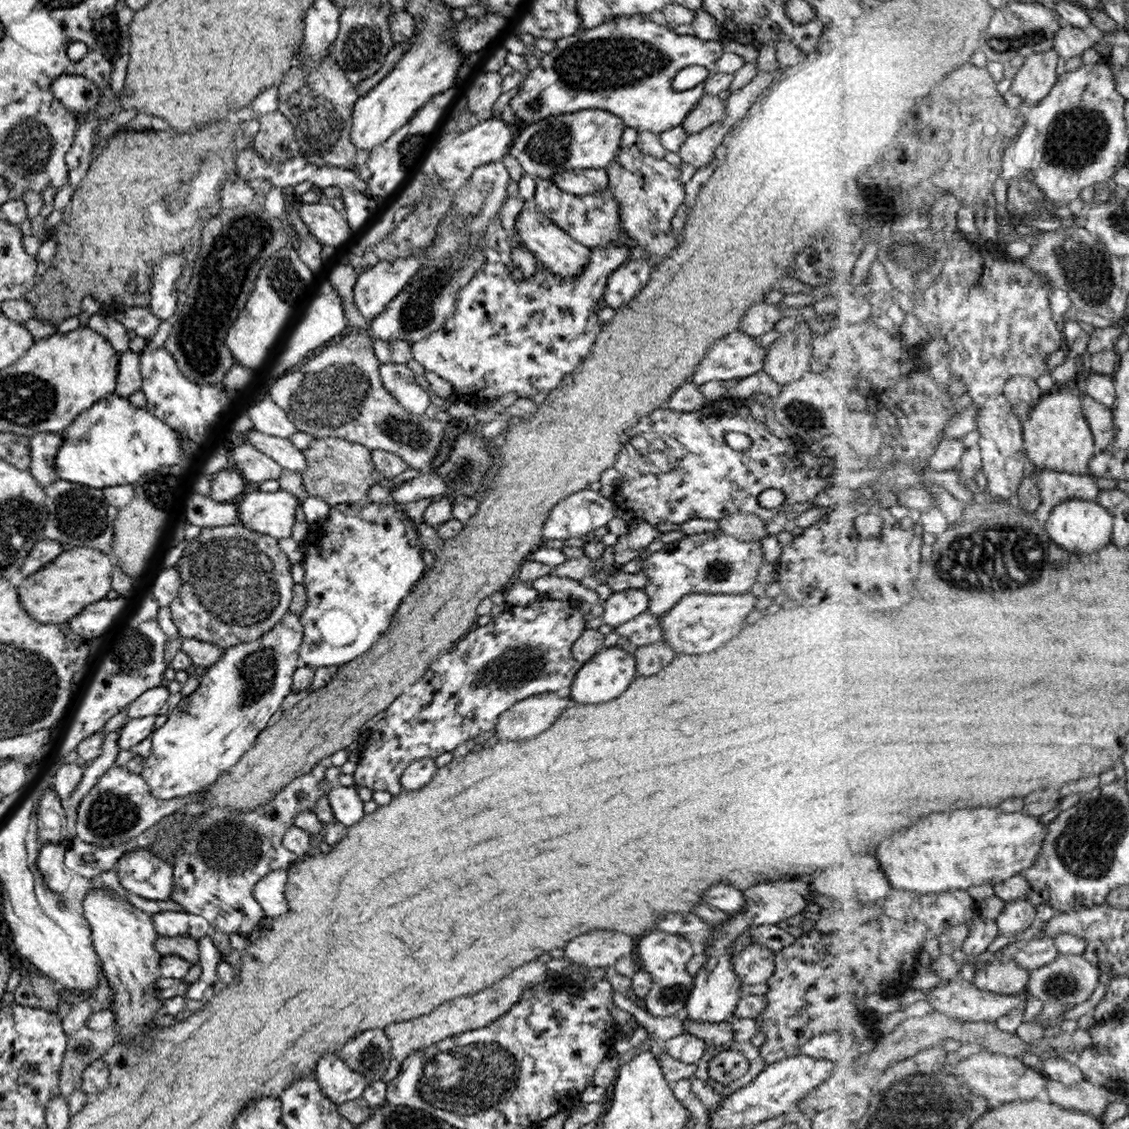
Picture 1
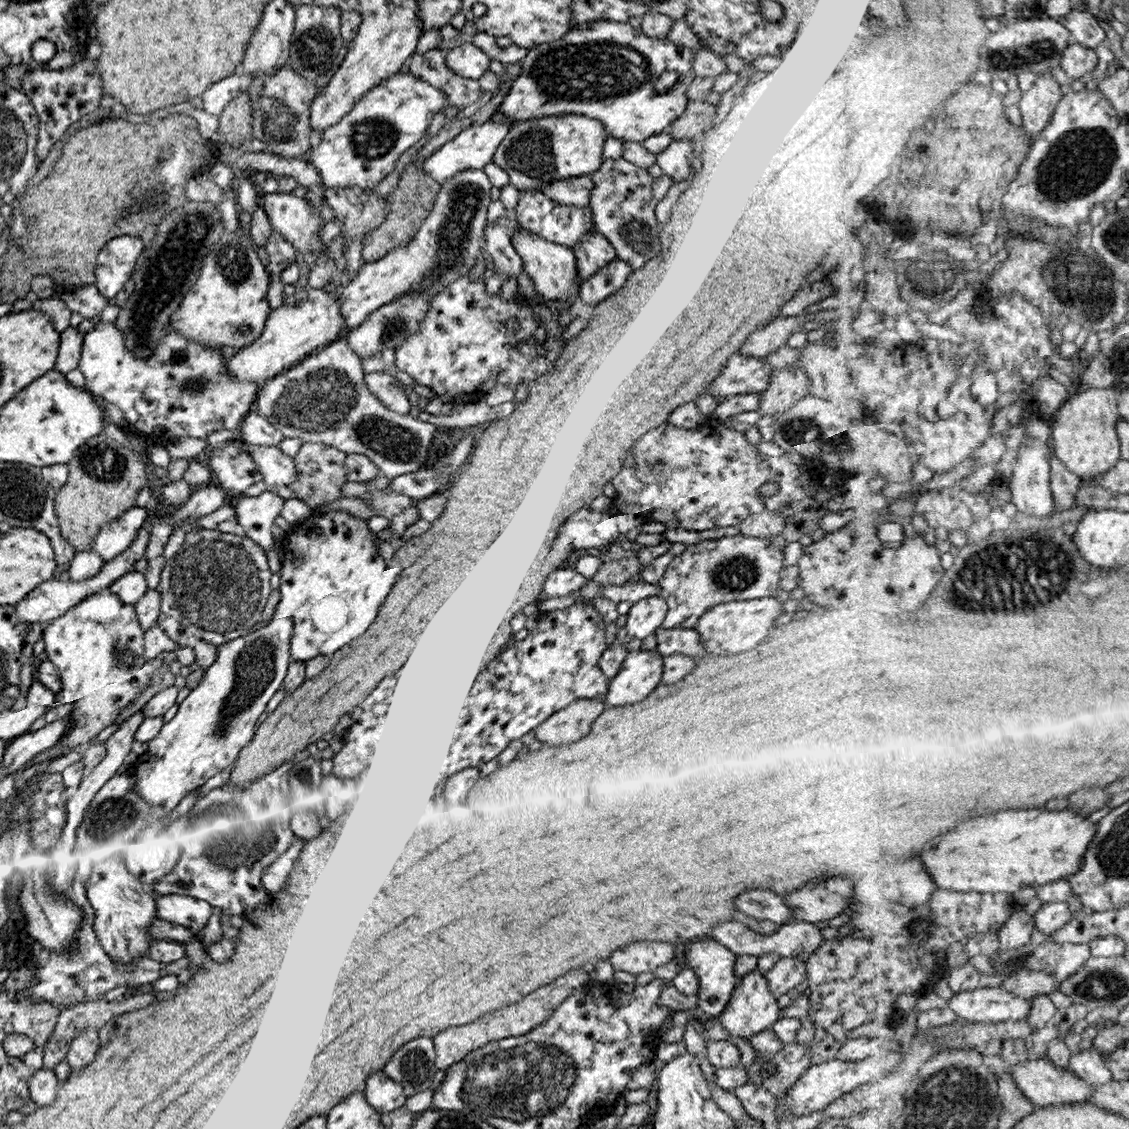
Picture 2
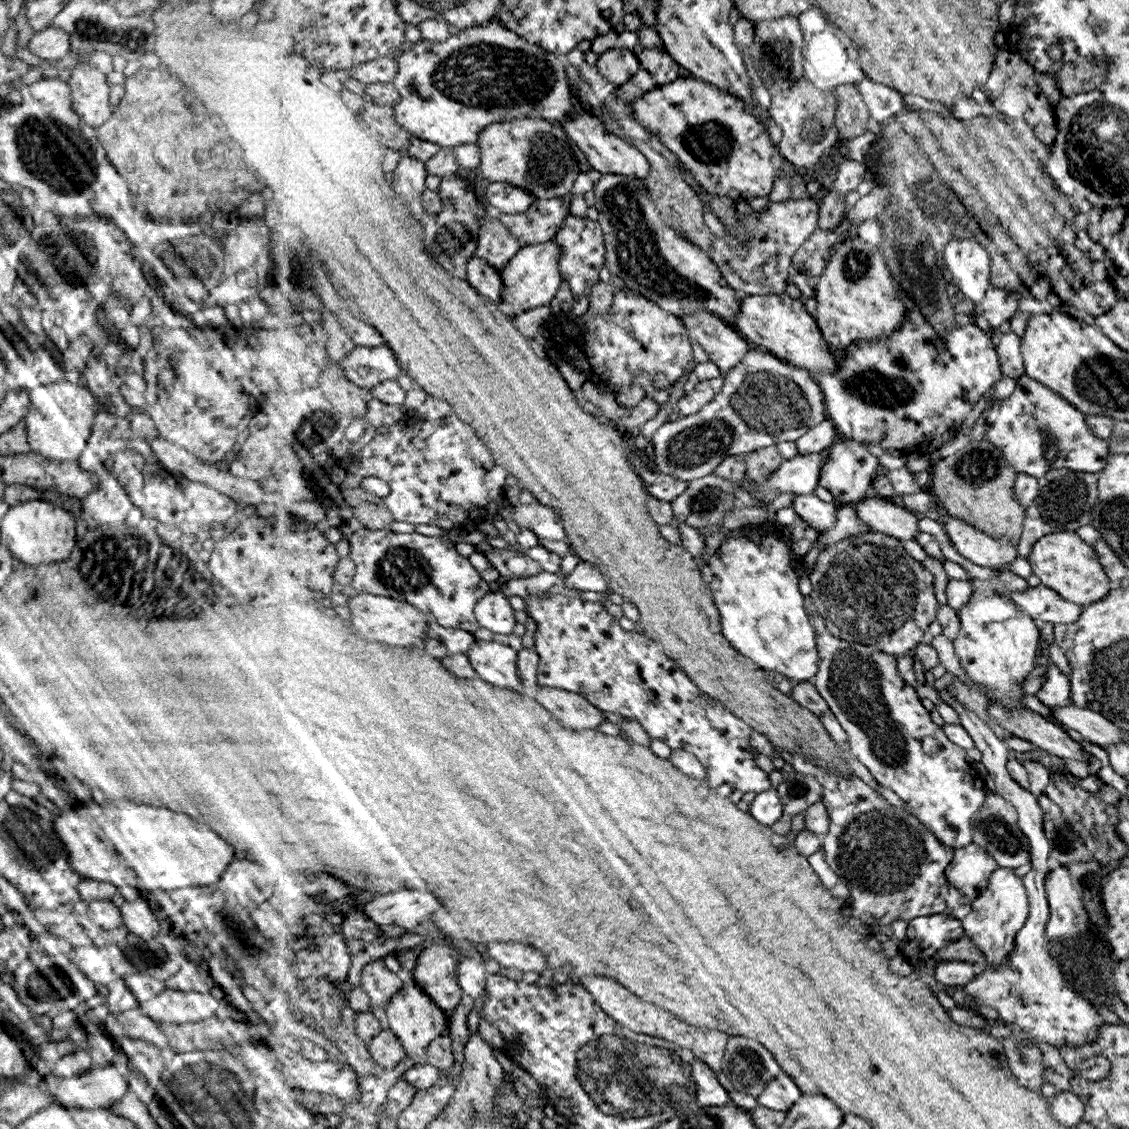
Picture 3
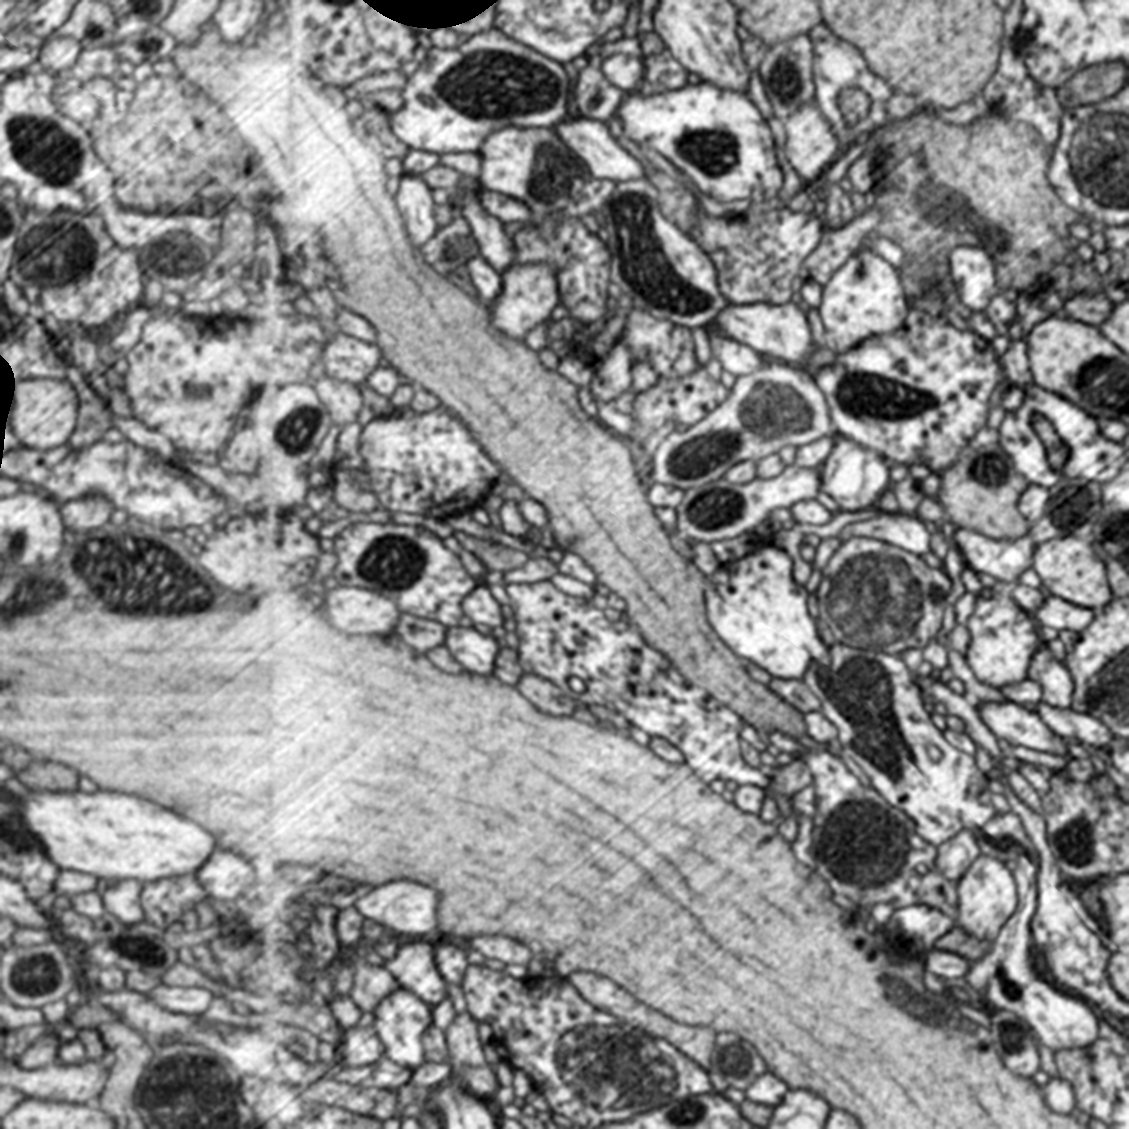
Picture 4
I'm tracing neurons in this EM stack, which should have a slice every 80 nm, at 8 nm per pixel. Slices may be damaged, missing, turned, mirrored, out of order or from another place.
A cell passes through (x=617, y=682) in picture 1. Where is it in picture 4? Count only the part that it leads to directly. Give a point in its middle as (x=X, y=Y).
(x=476, y=653)

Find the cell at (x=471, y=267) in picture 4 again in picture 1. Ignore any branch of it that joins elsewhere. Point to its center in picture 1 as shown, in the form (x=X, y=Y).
(x=627, y=280)

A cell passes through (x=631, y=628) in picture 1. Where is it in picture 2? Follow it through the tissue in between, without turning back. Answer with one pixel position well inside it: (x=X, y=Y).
(x=668, y=642)

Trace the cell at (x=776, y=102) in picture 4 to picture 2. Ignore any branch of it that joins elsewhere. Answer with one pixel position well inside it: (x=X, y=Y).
(x=317, y=37)

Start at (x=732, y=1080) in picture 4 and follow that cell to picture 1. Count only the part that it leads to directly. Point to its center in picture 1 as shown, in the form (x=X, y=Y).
(x=367, y=1052)

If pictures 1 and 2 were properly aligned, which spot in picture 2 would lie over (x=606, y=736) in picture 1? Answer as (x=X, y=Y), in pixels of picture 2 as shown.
(x=629, y=746)

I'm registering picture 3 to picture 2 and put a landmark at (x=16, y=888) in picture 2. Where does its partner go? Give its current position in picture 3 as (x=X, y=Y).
(x=1105, y=910)

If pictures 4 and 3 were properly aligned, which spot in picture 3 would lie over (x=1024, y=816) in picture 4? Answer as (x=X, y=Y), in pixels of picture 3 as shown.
(x=1014, y=808)

